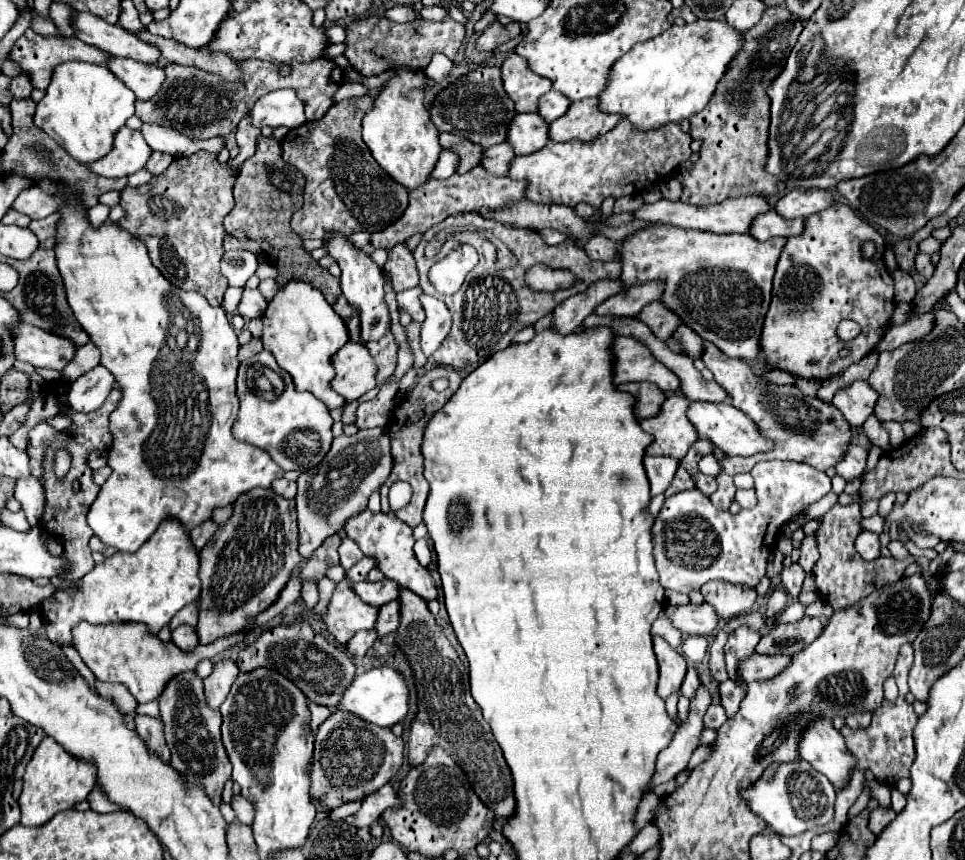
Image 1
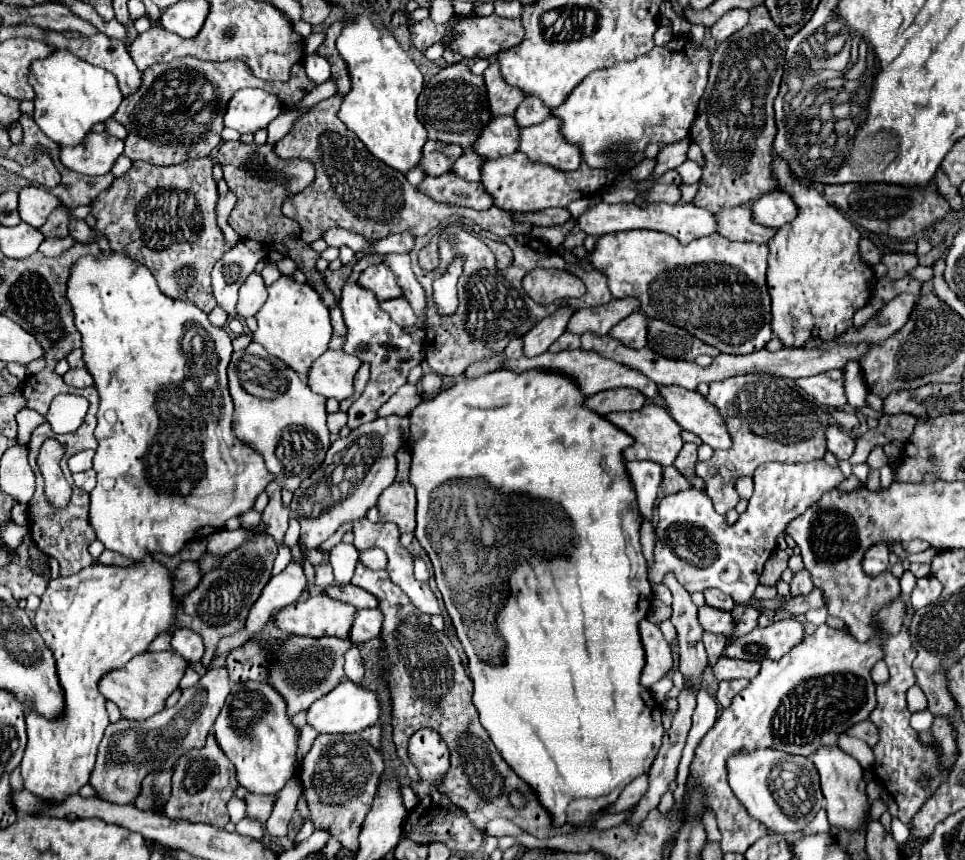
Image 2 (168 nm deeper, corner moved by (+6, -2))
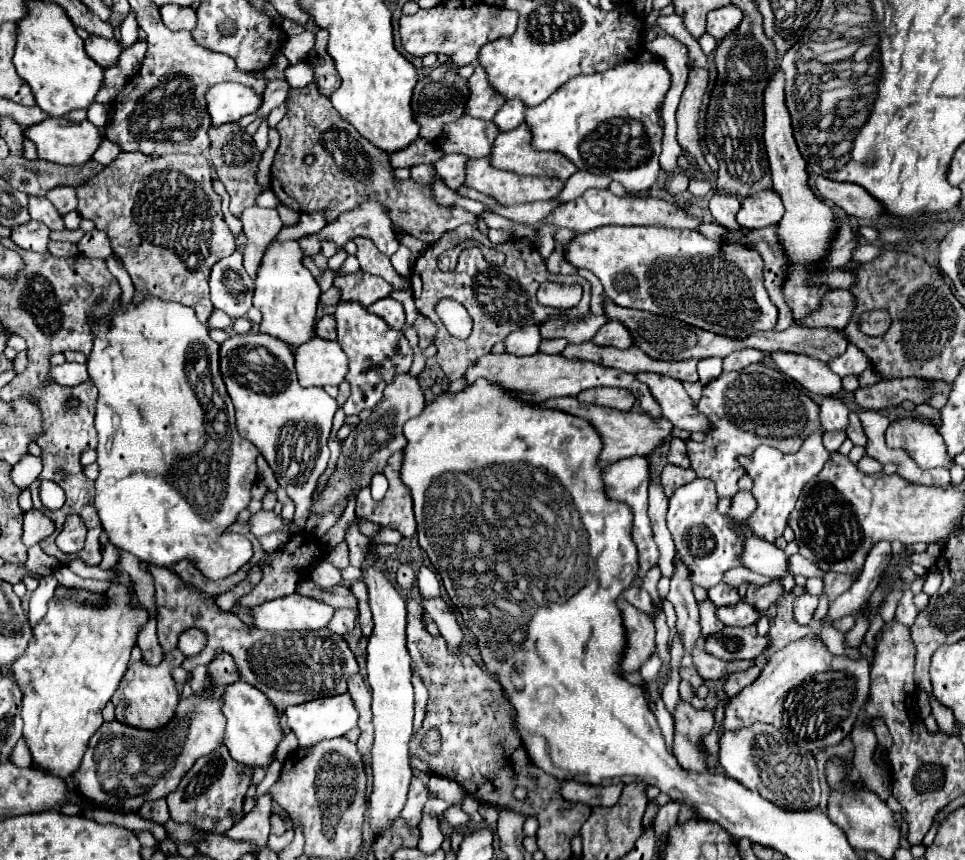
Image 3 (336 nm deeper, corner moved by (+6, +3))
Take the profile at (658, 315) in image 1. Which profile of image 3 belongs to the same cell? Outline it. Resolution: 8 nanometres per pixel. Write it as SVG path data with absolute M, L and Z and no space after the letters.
M614 320L614 322L604 324L596 332L596 336L592 338L592 344L596 344L596 346L614 346L614 348L630 348L632 338L628 336L626 328L622 324L616 324L616 320Z

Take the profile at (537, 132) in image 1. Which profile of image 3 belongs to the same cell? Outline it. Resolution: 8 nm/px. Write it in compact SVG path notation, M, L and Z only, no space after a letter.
M462 116L444 126L442 134L434 140L444 154L464 154L468 158L486 158L492 150L492 140L498 136L496 126L486 120Z

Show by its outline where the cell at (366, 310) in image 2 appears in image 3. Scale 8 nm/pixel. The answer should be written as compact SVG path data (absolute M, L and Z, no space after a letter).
M338 304L334 318L338 326L338 344L348 356L346 380L350 382L350 398L342 408L346 416L352 416L362 410L372 410L380 402L386 384L392 382L392 376L410 370L412 348L400 330L388 328L384 320L372 316L360 304Z

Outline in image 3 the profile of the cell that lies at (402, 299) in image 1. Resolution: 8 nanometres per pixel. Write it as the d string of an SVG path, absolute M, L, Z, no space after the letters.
M390 296L388 298L382 298L378 302L374 302L372 306L368 306L368 312L380 316L382 320L386 320L386 324L394 330L402 330L404 328L404 306L396 300L392 300Z

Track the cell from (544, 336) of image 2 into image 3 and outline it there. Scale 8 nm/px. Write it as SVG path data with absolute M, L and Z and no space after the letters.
M530 324L528 328L520 328L520 330L512 332L510 336L506 336L504 346L506 346L506 352L508 354L530 356L530 354L536 354L538 352L540 342L542 340L540 340L540 334L538 334L538 326L536 324Z

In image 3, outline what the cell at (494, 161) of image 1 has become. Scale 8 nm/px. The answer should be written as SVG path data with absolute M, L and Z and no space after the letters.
M448 154L448 156L442 156L440 160L436 160L436 174L440 176L440 180L456 190L458 186L464 184L464 160L468 160L466 156L460 156L460 154Z

